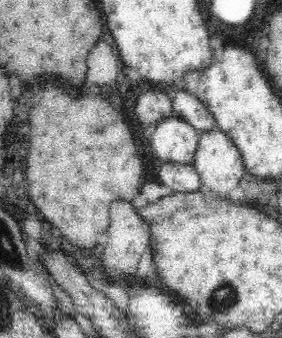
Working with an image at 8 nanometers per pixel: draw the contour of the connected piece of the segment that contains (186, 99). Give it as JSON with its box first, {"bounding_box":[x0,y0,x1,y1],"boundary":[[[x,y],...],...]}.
{"bounding_box":[172,90,217,133],"boundary":[[[179,90],[172,99],[173,115],[195,127],[201,133],[217,128],[212,112],[196,96]]]}

